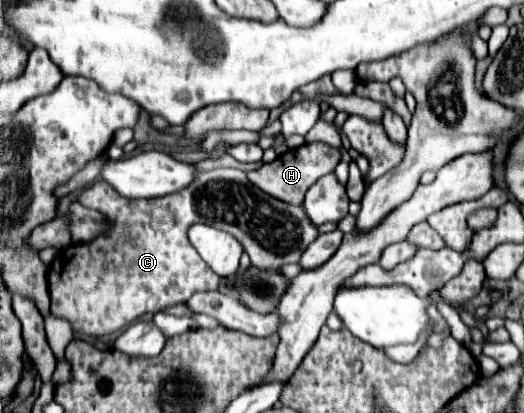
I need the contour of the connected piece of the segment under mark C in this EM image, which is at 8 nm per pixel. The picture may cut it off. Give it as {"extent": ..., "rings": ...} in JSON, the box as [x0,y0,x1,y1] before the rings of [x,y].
{"extent":[48,169,318,337],"rings":[[[214,169],[200,173],[192,185],[178,193],[170,193],[158,199],[124,199],[108,183],[96,181],[80,195],[84,207],[98,209],[112,221],[112,229],[94,241],[66,247],[50,265],[48,271],[48,289],[52,299],[52,315],[66,319],[74,333],[104,337],[112,335],[118,329],[128,327],[144,313],[158,313],[174,303],[186,303],[194,291],[212,291],[218,289],[220,277],[204,263],[198,251],[188,241],[188,227],[192,223],[206,225],[224,225],[224,231],[234,235],[242,245],[252,247],[252,265],[260,269],[280,269],[288,263],[298,263],[300,255],[306,251],[308,243],[318,237],[318,229],[312,227],[302,205],[282,203],[264,195],[258,187],[252,187],[244,171],[238,169]]]}

